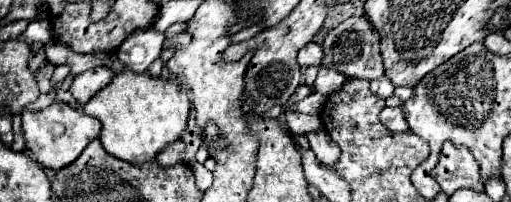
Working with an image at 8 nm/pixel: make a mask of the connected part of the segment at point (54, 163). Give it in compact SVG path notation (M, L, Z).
M52 103L50 107L42 111L24 111L22 113L22 133L24 133L24 145L26 151L30 151L36 161L46 167L60 171L64 165L70 165L80 157L80 153L86 149L86 145L100 135L100 123L98 119L72 109L64 103Z

